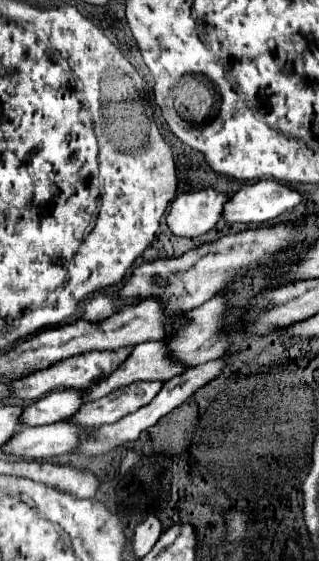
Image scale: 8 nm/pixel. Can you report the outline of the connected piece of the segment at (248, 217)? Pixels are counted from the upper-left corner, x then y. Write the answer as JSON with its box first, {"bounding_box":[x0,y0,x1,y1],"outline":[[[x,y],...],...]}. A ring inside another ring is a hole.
{"bounding_box":[222,179,300,223],"outline":[[[262,179],[258,183],[252,185],[244,185],[238,193],[234,193],[228,201],[226,201],[226,211],[222,211],[224,221],[228,223],[262,223],[262,221],[270,221],[276,219],[280,213],[294,209],[300,203],[300,195],[292,189],[288,189],[286,185],[274,181],[274,179]]]}

